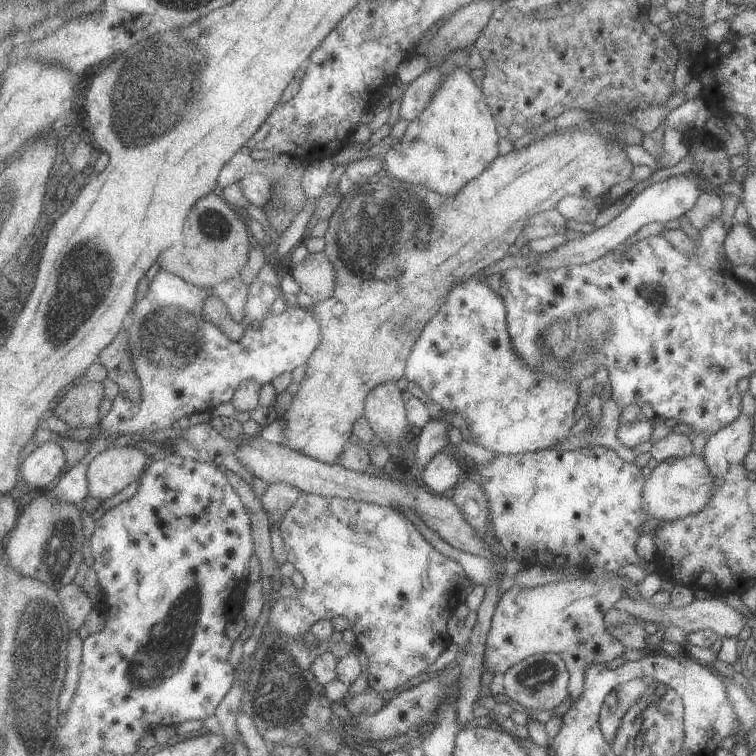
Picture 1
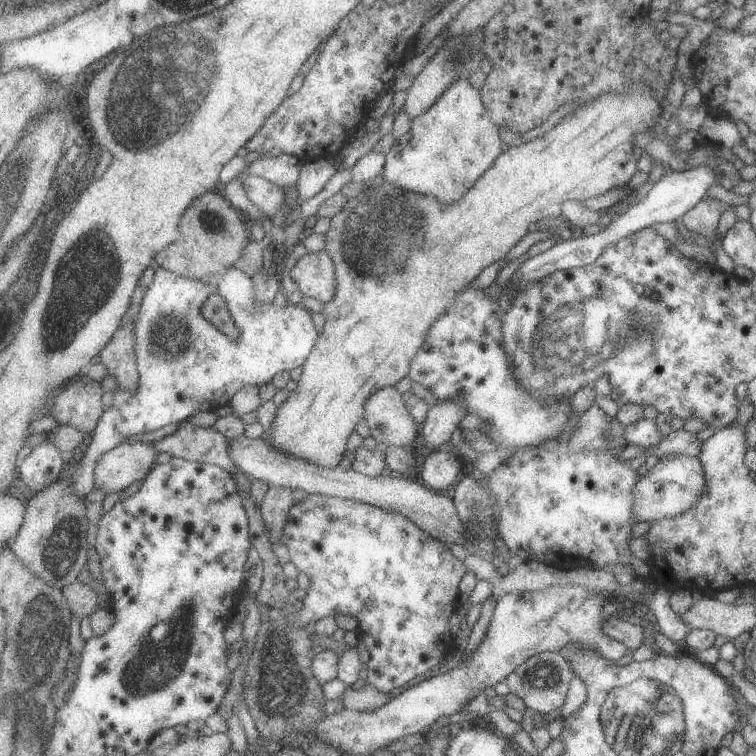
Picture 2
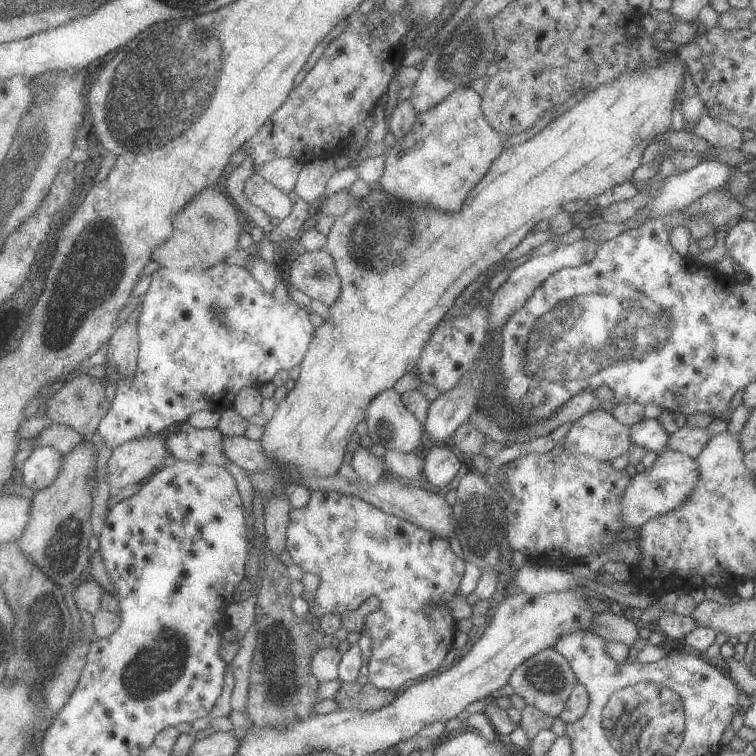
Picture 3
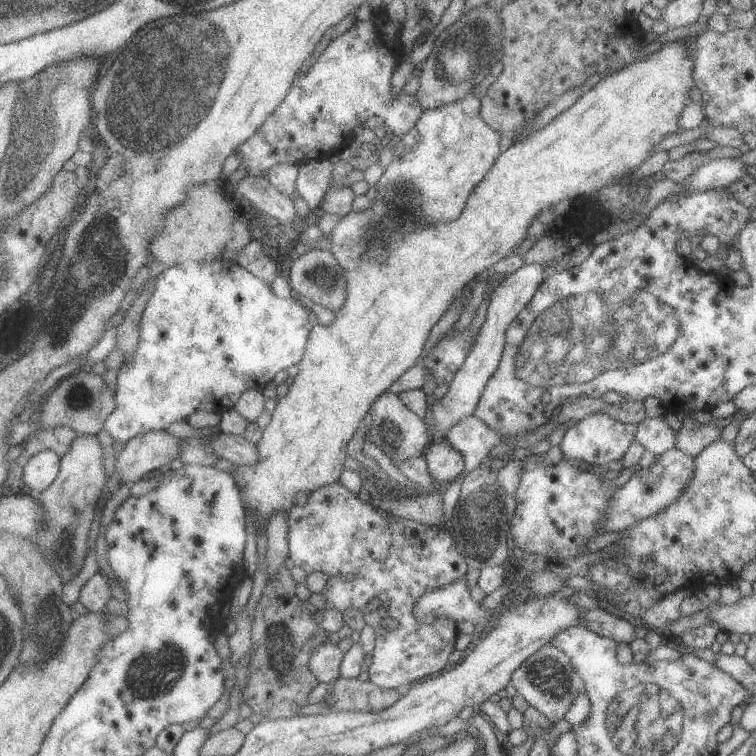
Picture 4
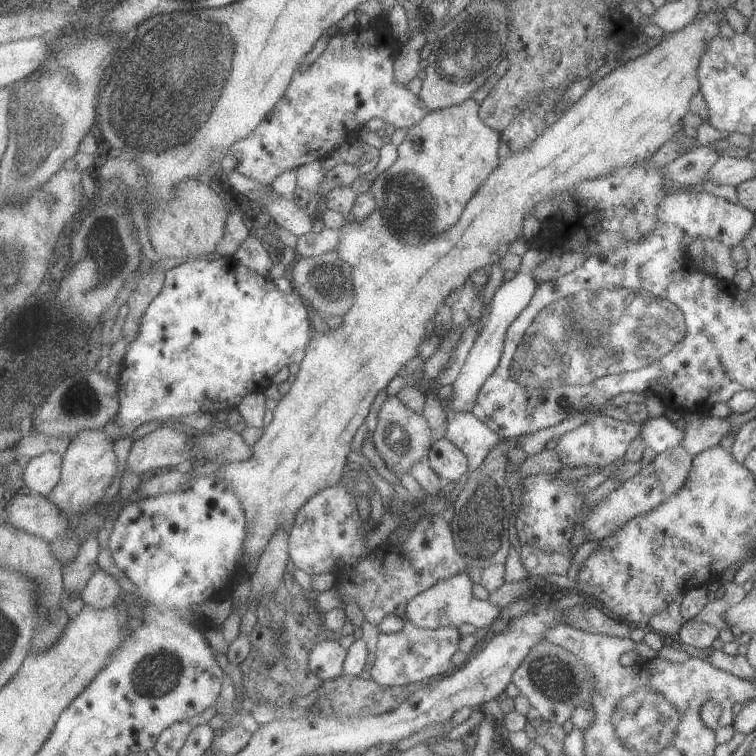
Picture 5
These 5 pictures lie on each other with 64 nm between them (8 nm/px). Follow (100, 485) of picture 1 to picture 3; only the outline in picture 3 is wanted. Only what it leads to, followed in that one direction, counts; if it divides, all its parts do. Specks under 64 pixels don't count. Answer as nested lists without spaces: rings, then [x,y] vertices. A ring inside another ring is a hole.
[[[153,434],[125,442],[114,448],[109,460],[107,479],[111,492],[148,480],[164,466],[167,456],[174,456],[167,446],[169,436]]]

